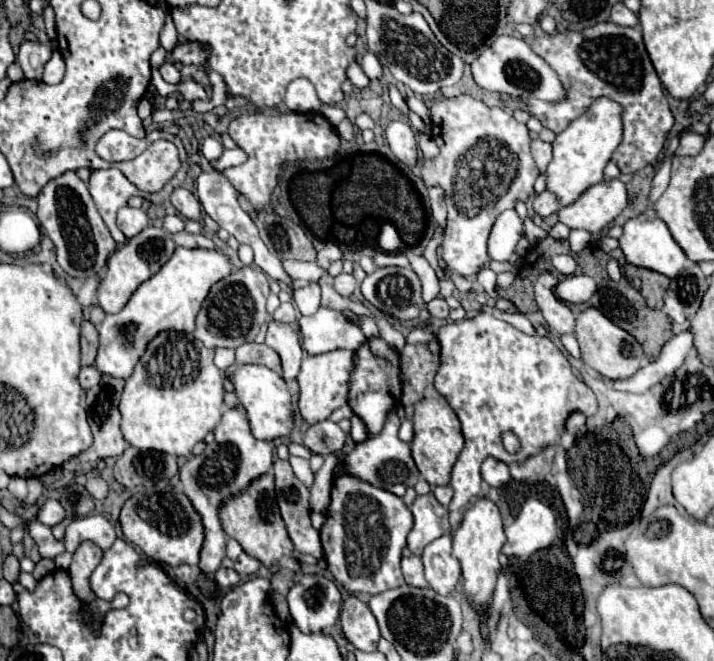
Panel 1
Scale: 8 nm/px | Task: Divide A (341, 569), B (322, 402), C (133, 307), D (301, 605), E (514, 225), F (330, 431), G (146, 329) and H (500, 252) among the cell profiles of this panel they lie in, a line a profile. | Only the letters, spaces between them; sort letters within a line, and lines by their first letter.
A
B
C G
D
E H
F

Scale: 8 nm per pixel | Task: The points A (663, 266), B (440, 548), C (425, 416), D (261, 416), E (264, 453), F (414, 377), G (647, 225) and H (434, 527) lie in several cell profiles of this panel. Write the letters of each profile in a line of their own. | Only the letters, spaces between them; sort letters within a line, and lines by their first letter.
A G
B
C F
D
E
H

